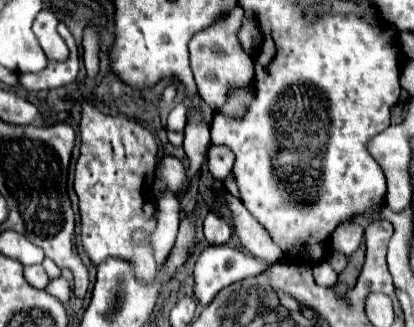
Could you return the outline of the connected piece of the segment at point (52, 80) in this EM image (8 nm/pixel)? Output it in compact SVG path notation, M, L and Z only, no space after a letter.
M69 48L71 54L63 62L49 61L47 67L39 73L19 74L19 82L29 90L29 92L39 92L39 90L51 90L59 86L67 86L77 78L79 70L79 56L77 48Z

